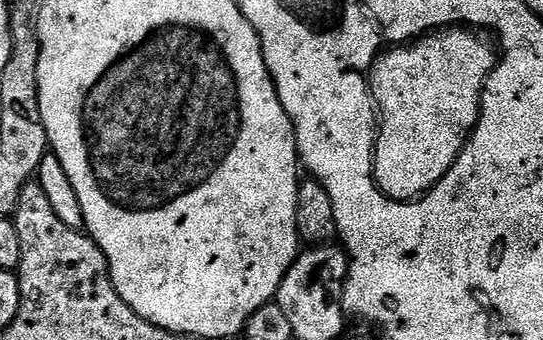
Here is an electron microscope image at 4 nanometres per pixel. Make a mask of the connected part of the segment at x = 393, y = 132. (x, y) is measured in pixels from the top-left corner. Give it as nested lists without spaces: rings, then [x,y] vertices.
[[[453,25],[435,33],[429,33],[407,45],[393,45],[376,56],[376,61],[369,71],[369,91],[372,94],[372,101],[378,116],[376,132],[376,151],[378,153],[372,156],[372,170],[375,172],[376,186],[388,199],[397,199],[399,203],[411,203],[413,199],[419,199],[431,187],[438,185],[438,181],[442,181],[442,177],[446,177],[446,173],[454,165],[454,161],[460,156],[462,149],[468,144],[468,138],[472,136],[472,131],[476,128],[476,122],[480,116],[480,98],[484,92],[486,81],[496,70],[498,51],[493,44],[492,48],[482,36],[475,35],[472,31],[475,30],[464,25]]]

